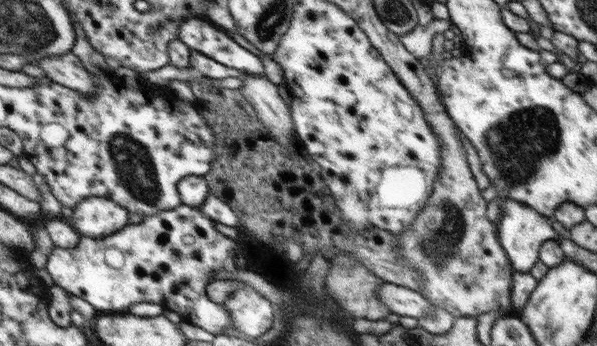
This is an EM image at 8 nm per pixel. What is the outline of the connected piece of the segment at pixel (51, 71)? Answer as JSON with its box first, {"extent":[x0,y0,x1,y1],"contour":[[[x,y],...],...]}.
{"extent":[35,52,98,95],"contour":[[[73,52],[64,55],[50,55],[35,65],[43,69],[47,73],[47,77],[52,78],[55,82],[60,82],[87,95],[98,93],[98,83],[95,83],[93,73],[87,71],[83,61]]]}

